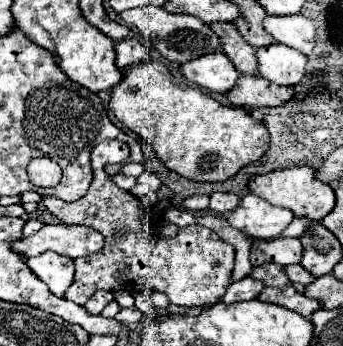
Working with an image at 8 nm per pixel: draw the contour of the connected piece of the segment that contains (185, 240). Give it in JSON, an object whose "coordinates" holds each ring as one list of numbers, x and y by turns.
{"coordinates":[[105,140,95,145,91,153,93,179,90,189,78,201,62,201,56,197,44,197,46,209,64,225,86,225,104,235,106,245,98,253,74,259,76,273,74,283,66,291,64,299,84,305,98,289,108,291,162,291,168,295,170,303,184,307,210,307,220,301,232,281,234,267,234,247,224,243,212,229,190,225,180,227,174,237,162,237,158,233,156,215,152,209,142,211,140,199,134,193,128,193,116,187,108,173,104,171,106,163,125,162,130,149,122,141]]}

